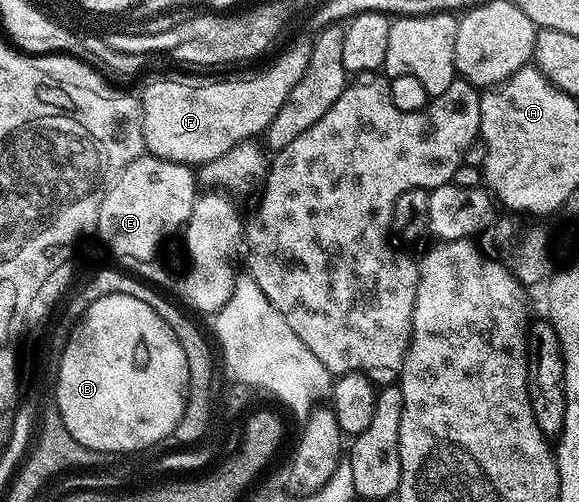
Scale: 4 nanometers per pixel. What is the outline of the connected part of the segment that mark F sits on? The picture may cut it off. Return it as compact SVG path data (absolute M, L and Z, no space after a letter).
M292 46L269 70L264 70L261 74L256 74L253 78L220 78L217 82L179 82L176 78L160 78L157 82L152 82L145 88L142 93L142 105L144 108L144 145L147 153L153 154L156 158L165 158L171 162L183 162L185 166L199 168L205 162L214 160L218 156L222 156L222 152L230 152L230 148L234 148L234 144L246 142L255 139L255 134L263 135L267 131L268 126L274 120L274 116L282 108L282 104L286 100L286 96L294 88L294 84L298 84L298 80L302 80L302 72L306 72L306 64L308 63L309 47Z

